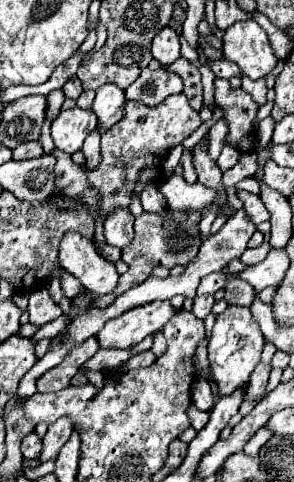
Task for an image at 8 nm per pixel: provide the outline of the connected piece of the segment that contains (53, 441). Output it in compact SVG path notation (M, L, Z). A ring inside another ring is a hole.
M59 419L55 425L51 425L47 435L43 437L43 449L41 449L41 455L39 455L39 463L55 459L59 449L71 437L71 431L73 429L71 429L71 421L69 419Z

